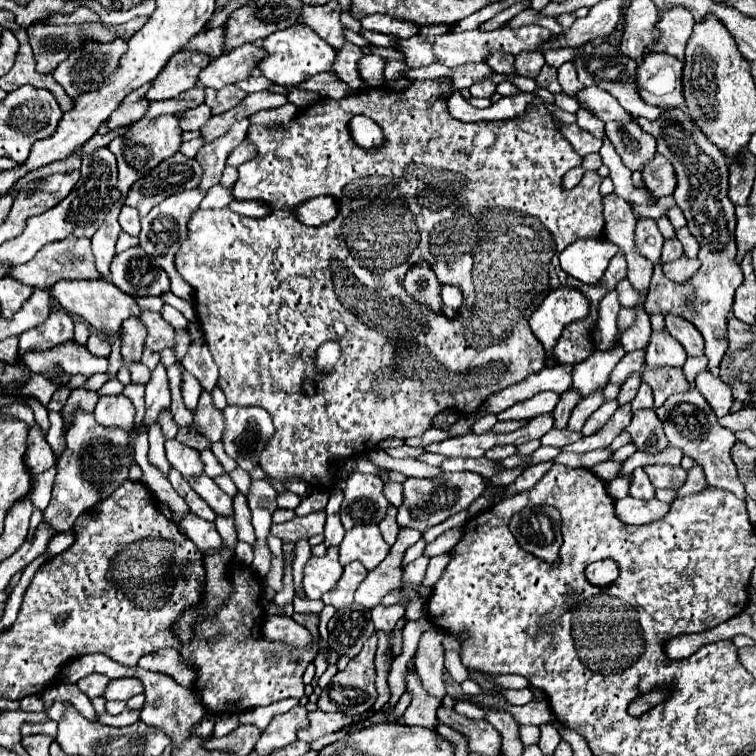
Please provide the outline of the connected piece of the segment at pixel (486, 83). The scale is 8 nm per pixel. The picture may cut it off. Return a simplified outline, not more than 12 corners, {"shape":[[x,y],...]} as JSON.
{"shape":[[481,79],[469,87],[473,97],[491,97],[495,85],[491,79]]}

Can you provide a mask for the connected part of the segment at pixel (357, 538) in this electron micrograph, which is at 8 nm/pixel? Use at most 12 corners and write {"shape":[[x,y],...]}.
{"shape":[[377,525],[353,527],[339,547],[341,563],[375,569],[389,553]]}

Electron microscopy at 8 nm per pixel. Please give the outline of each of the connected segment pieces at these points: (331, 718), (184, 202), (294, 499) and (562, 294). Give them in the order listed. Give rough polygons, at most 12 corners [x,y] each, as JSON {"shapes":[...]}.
{"shapes":[[[313,711],[309,725],[297,731],[299,741],[313,741],[339,731],[353,717]],[[201,189],[167,197],[141,219],[141,247],[167,271],[171,291],[195,301],[175,269]],[[289,491],[277,493],[277,507],[295,509],[301,497]],[[571,287],[551,291],[531,317],[545,347],[553,347],[573,317],[587,317],[589,301]]]}

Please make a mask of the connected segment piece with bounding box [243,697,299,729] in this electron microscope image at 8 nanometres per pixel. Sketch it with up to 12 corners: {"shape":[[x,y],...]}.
{"shape":[[299,699],[275,701],[243,713],[243,723],[267,727],[277,713],[289,711]]}

